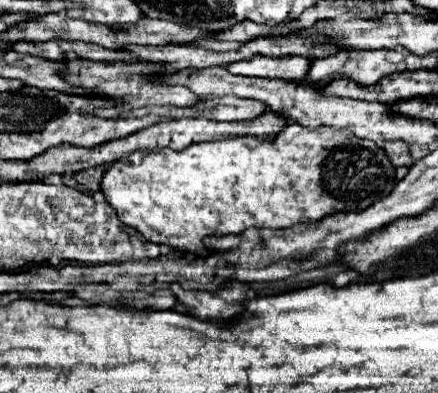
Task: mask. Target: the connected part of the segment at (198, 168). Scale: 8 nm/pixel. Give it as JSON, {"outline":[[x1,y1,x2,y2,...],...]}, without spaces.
{"outline":[[289,123,275,141,261,141,257,137,235,137,235,139,223,139,223,141,207,141,207,143,195,143,183,151,135,151,129,157,119,159,117,163,113,163,107,173,103,175,101,181,101,191,105,193,109,205,117,211,119,219,129,225,135,227,147,241,157,243,157,245,167,245,171,249,181,249,181,251,191,251,195,255,207,255,209,251,203,245,205,237,223,237,223,235,241,235,245,229,255,227,255,229,289,229,293,225,307,225,307,223,315,223,319,219,325,219,327,215,333,213,355,213,355,211,365,211,365,207,369,207,371,203,375,203,377,199,381,199,383,195,389,195,395,187,397,179,395,179,395,167,391,165,391,161,387,159,385,151,381,145,371,143,367,139,359,139,355,135,347,133,339,133,335,129,329,127,317,127,317,129,309,129,303,127,299,123]]}

